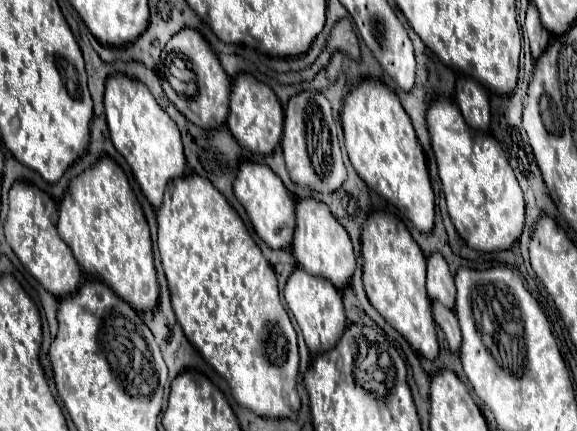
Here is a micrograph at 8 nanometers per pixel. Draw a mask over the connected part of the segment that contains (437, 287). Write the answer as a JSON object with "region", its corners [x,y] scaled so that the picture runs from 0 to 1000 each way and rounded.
{"region":[[[763,587],[742,596],[742,638],[738,638],[738,671],[749,698],[763,698],[776,717],[787,717],[790,698],[790,666],[787,643],[776,629],[776,615]]]}

